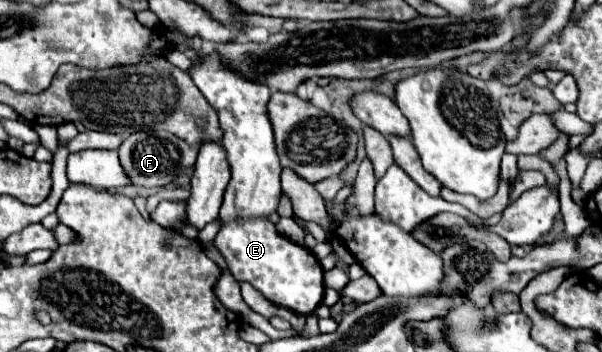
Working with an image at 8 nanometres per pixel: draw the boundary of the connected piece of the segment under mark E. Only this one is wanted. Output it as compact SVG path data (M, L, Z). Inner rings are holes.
M216 53L202 55L202 61L194 63L190 71L192 81L220 117L220 127L224 131L222 141L232 173L220 209L220 221L224 225L216 235L214 245L226 257L236 281L248 281L274 305L310 315L316 311L324 295L324 269L312 251L282 237L276 233L274 225L264 219L264 215L276 211L282 193L282 165L278 161L272 123L266 109L270 89L224 69L218 59L220 57Z

